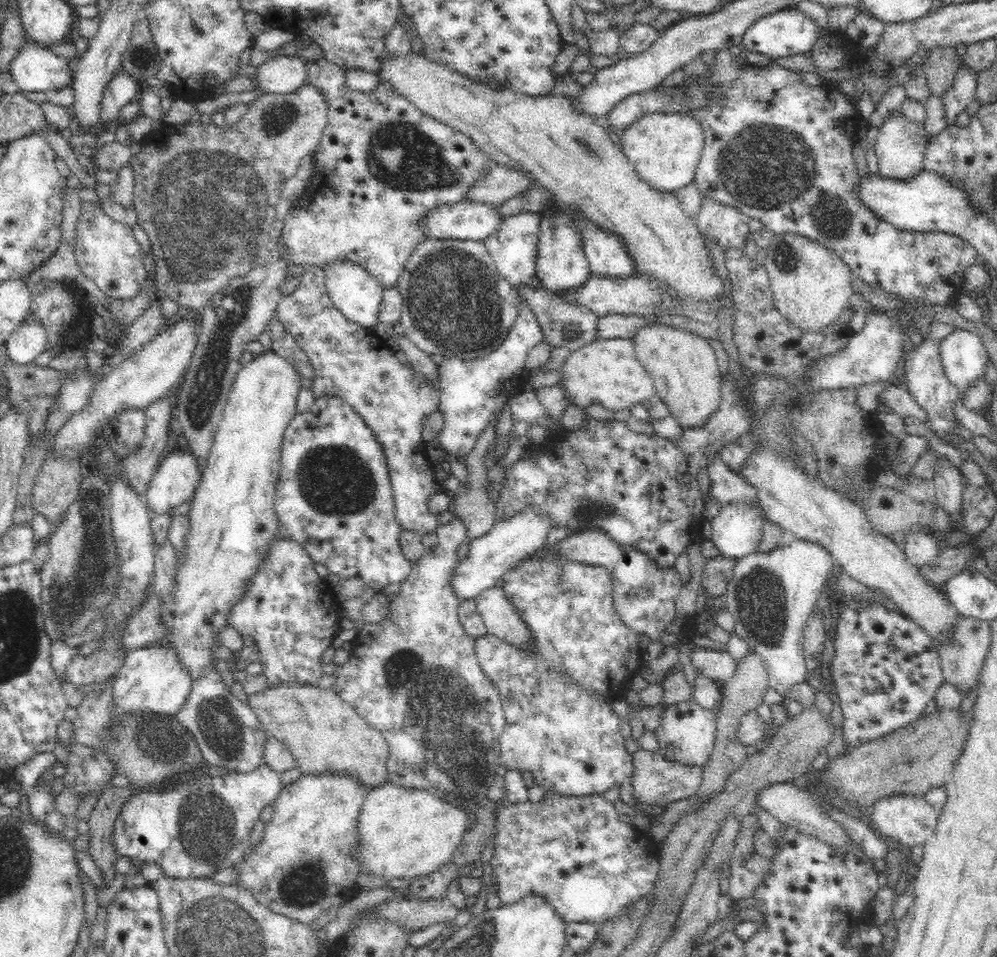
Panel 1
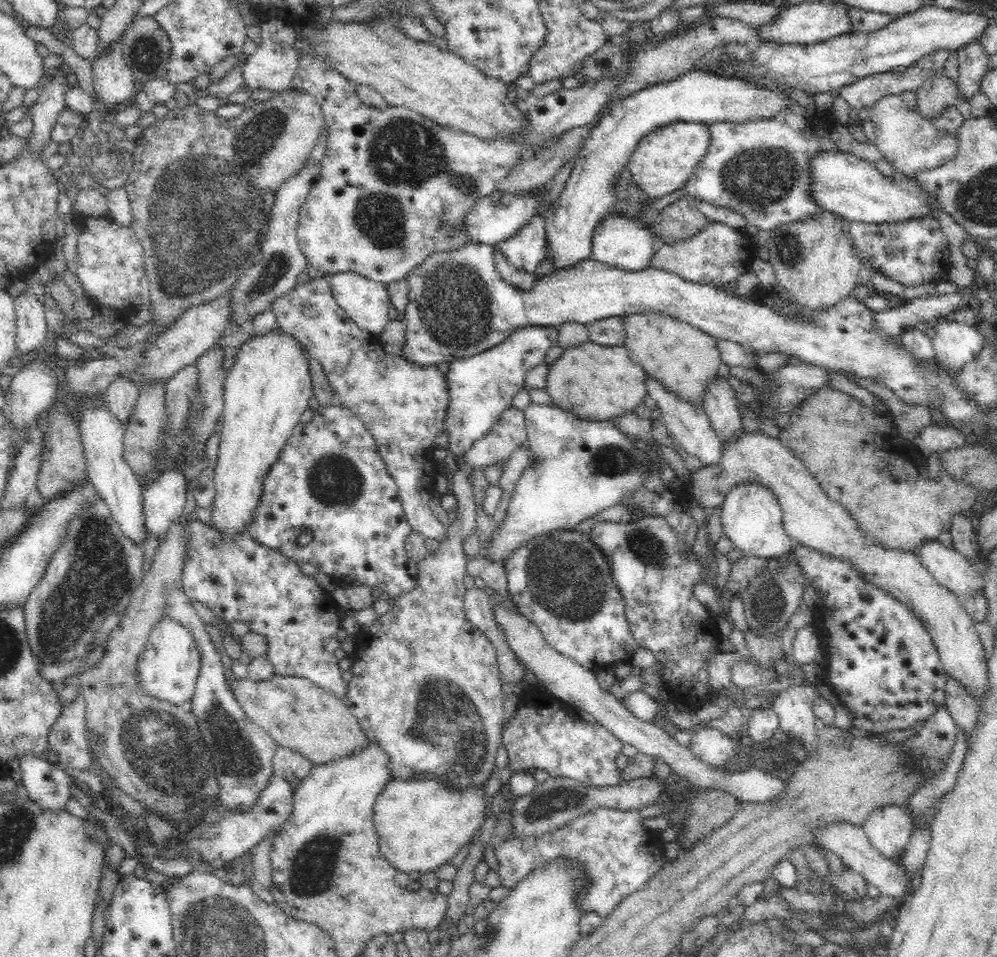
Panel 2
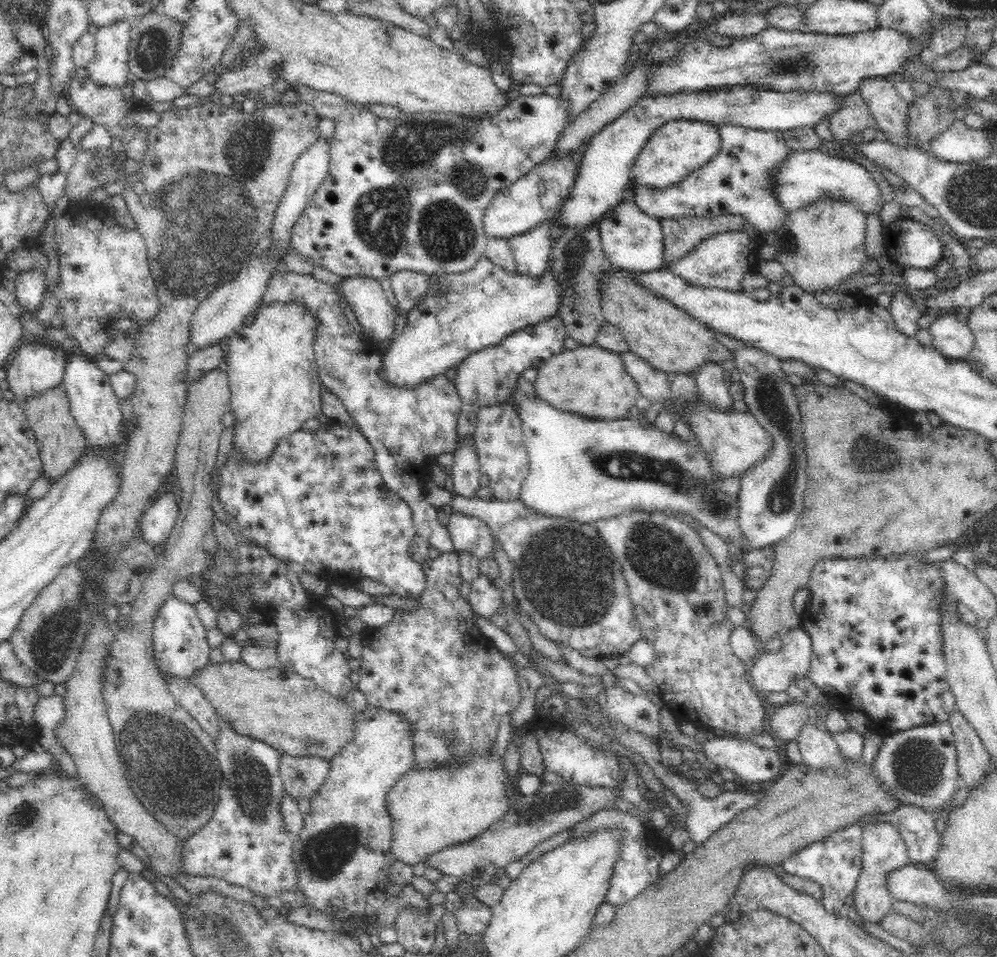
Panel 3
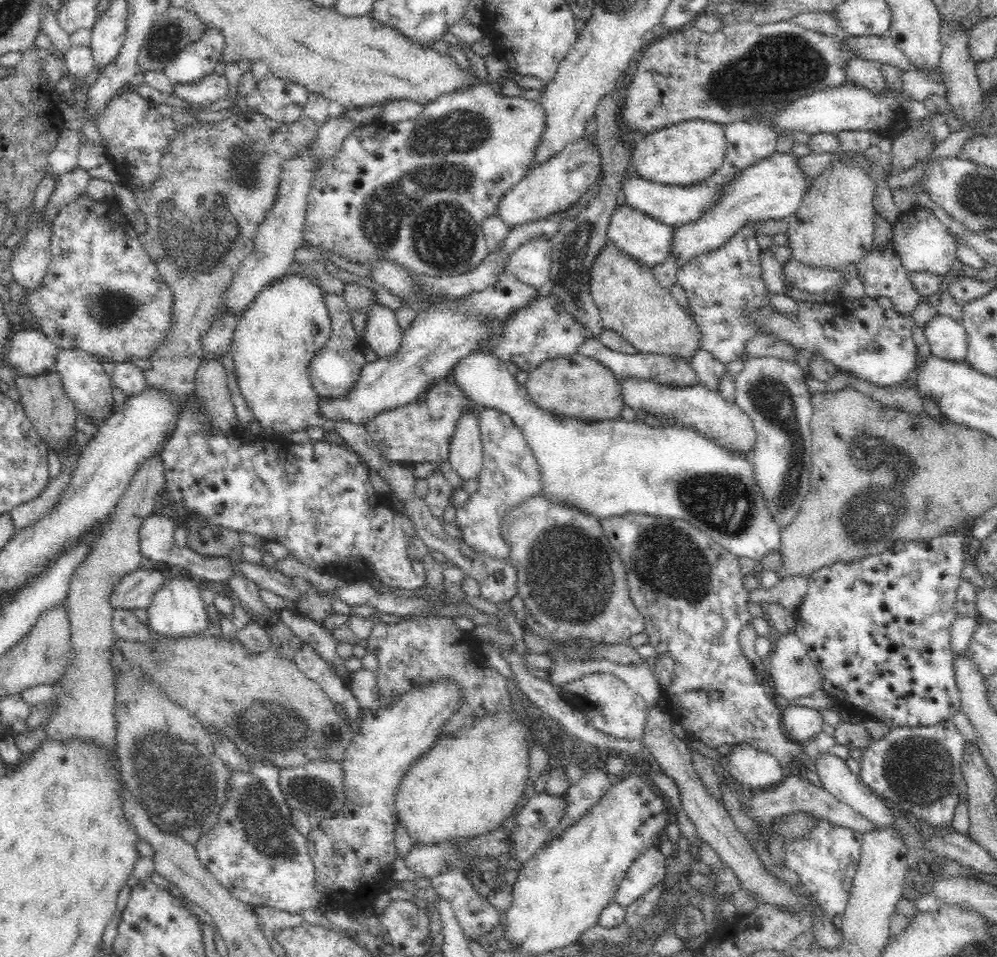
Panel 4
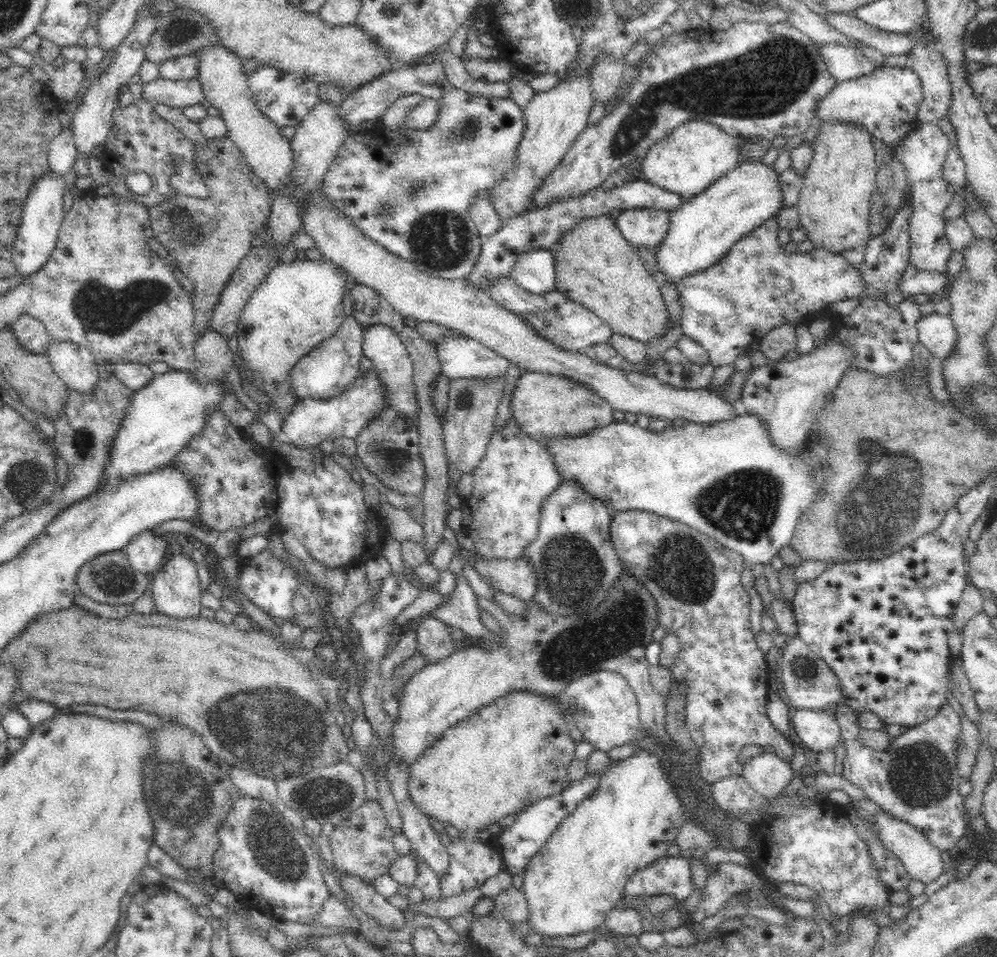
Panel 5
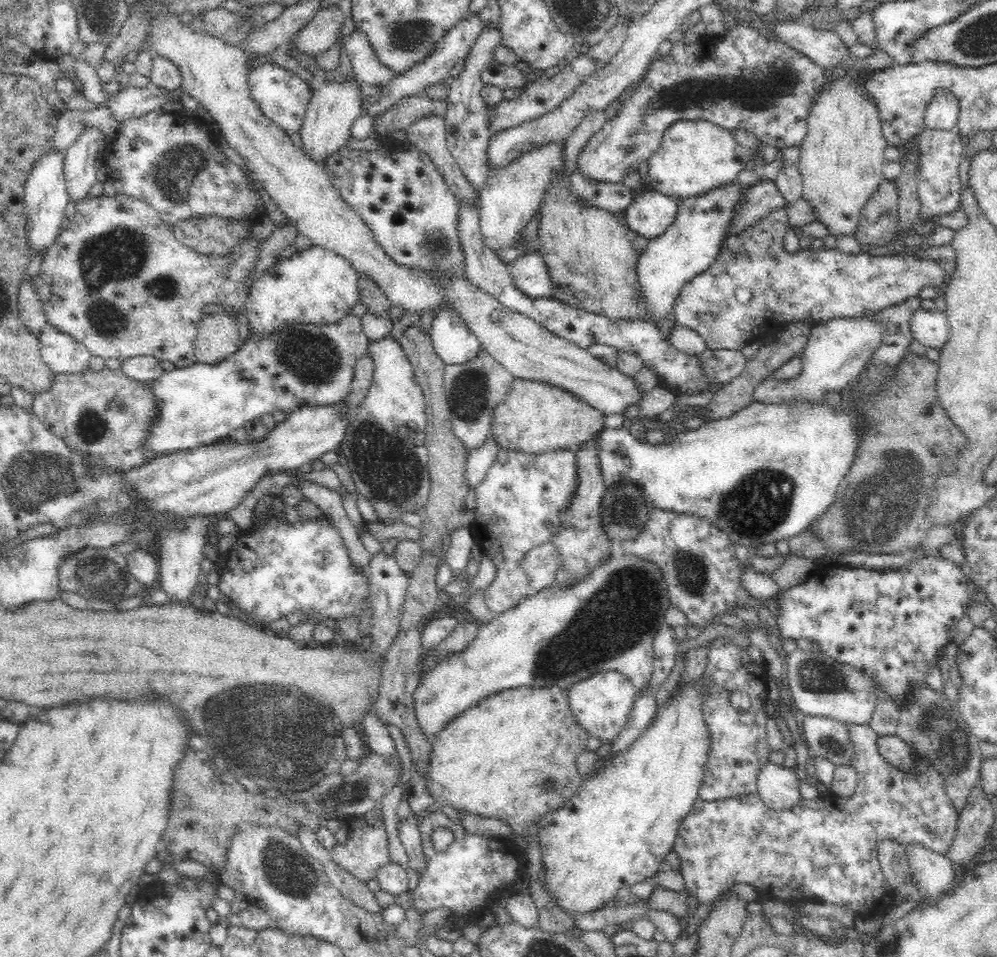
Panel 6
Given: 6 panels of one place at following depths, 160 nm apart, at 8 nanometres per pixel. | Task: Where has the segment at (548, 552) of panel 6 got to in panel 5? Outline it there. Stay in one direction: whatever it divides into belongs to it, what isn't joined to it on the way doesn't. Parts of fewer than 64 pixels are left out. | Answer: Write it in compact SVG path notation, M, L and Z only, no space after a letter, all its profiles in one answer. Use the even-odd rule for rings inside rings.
M459 544L453 546L455 554L466 566L474 568L478 576L486 582L493 592L506 596L516 596L525 602L532 602L535 593L535 578L531 566L521 557L503 559L484 557L474 551L466 550Z

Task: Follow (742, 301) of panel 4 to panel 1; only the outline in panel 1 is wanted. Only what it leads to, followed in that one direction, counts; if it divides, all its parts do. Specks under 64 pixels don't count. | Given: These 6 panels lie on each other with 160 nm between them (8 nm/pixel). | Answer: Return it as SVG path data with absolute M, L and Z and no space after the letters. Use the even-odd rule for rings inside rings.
M708 197L703 199L701 210L695 217L696 227L704 238L712 238L722 248L728 245L744 248L750 219L735 207Z

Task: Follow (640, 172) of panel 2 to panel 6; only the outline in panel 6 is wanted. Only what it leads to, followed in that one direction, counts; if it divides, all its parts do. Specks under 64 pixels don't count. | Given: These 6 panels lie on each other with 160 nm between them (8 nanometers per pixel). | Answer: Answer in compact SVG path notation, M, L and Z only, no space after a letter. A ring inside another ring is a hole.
M679 121L670 126L664 134L664 141L656 153L649 157L648 180L645 187L648 190L663 193L670 199L700 196L710 190L720 188L732 182L749 162L748 154L738 145L736 137L724 128L707 121Z

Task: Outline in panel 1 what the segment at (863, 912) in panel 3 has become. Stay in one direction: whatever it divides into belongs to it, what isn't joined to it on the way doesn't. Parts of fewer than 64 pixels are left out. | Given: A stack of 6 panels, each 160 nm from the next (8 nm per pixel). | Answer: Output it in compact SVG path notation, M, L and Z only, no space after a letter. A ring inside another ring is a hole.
M900 793L879 798L871 808L871 826L893 845L909 848L924 844L936 832L938 816L941 809L934 808L926 802L924 795Z

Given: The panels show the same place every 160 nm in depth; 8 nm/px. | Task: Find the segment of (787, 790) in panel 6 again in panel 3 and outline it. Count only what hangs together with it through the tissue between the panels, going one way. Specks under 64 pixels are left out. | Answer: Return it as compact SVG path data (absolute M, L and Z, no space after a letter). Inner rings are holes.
M704 736L702 752L706 759L719 768L730 768L736 776L763 785L772 778L780 776L783 765L779 754L768 748L739 738L723 736Z

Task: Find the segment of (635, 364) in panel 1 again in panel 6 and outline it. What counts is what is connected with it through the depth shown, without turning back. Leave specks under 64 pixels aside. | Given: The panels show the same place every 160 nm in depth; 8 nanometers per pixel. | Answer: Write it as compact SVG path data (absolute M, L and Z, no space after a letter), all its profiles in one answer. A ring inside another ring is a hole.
M515 378L510 392L494 410L492 435L498 439L498 448L520 449L526 453L575 452L584 442L599 434L604 428L604 420L604 413L560 386Z

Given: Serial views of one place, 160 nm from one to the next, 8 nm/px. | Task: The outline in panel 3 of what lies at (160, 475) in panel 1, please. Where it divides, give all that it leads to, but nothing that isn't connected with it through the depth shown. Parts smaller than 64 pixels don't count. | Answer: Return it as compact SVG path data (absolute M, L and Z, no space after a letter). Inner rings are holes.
M170 490L156 494L141 514L138 532L154 548L168 538L170 531L176 524L178 515L178 500Z

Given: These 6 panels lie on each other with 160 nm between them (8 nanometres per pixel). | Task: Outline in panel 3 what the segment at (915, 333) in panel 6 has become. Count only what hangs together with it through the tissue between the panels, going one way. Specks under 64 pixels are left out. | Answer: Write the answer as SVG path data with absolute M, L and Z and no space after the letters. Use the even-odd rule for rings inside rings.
M954 313L934 316L934 322L928 328L932 348L948 359L960 361L972 352L976 337L967 323L959 321Z

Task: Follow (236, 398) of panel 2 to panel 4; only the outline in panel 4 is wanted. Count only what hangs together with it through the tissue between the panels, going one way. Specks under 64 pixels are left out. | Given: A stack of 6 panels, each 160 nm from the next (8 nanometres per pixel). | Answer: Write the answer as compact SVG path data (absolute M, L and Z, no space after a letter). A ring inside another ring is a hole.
M288 274L262 290L233 328L230 352L234 360L238 390L244 396L248 409L252 410L252 418L258 422L262 437L274 439L274 436L292 434L307 426L321 426L324 433L336 432L334 421L326 417L321 408L324 399L316 392L308 375L312 358L319 353L330 336L330 319L322 302L322 293L314 277Z

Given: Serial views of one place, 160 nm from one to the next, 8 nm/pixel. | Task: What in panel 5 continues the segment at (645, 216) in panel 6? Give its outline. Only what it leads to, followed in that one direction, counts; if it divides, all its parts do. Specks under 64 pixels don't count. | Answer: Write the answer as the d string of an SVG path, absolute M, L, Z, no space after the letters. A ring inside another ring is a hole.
M624 209L616 216L615 230L634 248L659 250L668 234L670 212Z

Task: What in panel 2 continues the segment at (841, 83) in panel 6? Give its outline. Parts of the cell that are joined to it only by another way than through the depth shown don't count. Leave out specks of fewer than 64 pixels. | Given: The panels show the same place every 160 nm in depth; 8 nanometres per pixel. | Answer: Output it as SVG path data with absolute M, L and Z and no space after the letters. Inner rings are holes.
M832 213L782 225L771 231L766 245L769 248L769 263L776 273L777 286L801 310L812 313L830 310L844 298L850 297L850 292L856 288L861 263L847 232L843 231L841 221L836 220Z

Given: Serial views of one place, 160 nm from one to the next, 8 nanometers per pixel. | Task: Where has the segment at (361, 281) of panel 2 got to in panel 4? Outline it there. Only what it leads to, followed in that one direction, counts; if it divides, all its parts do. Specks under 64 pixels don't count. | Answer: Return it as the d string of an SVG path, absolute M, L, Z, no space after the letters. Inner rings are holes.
M374 297L369 302L367 321L364 330L364 344L369 346L378 357L390 356L397 351L403 335L395 311Z

